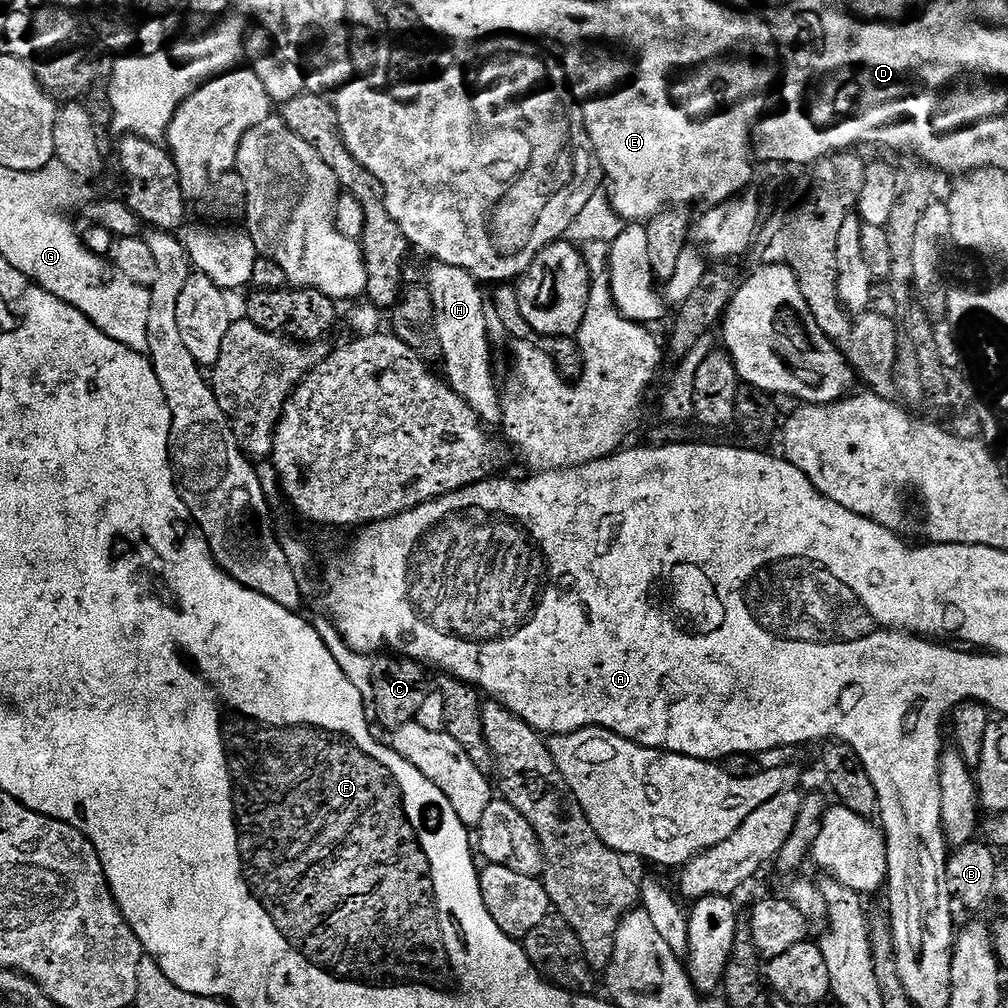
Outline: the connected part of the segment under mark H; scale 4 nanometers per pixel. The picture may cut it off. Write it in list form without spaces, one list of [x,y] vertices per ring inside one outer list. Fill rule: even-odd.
[[[433,263],[426,278],[426,285],[433,300],[434,336],[437,336],[444,356],[444,373],[446,382],[456,394],[488,426],[503,423],[503,399],[500,388],[496,386],[492,364],[490,362],[490,347],[492,342],[488,336],[486,304],[480,290],[481,283],[468,271],[456,266],[446,266],[445,263]]]

